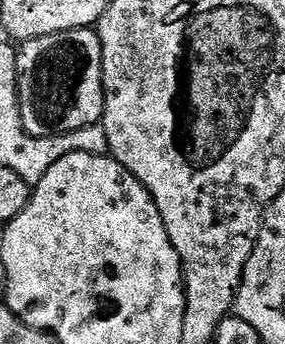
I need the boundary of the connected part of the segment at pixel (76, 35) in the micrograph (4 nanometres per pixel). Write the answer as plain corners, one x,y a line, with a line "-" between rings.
76,28
24,41
17,53
17,106
21,125
32,136
101,124
105,115
103,50
96,31

